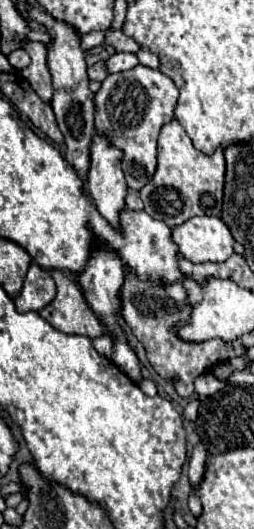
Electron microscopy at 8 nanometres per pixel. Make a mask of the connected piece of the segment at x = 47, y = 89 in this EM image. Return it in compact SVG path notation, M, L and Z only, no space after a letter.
M29 41L25 45L25 51L31 57L31 65L27 69L23 69L21 75L31 83L33 91L45 103L49 103L51 95L53 95L53 83L51 83L51 73L49 73L49 67L47 67L47 47L43 43Z

